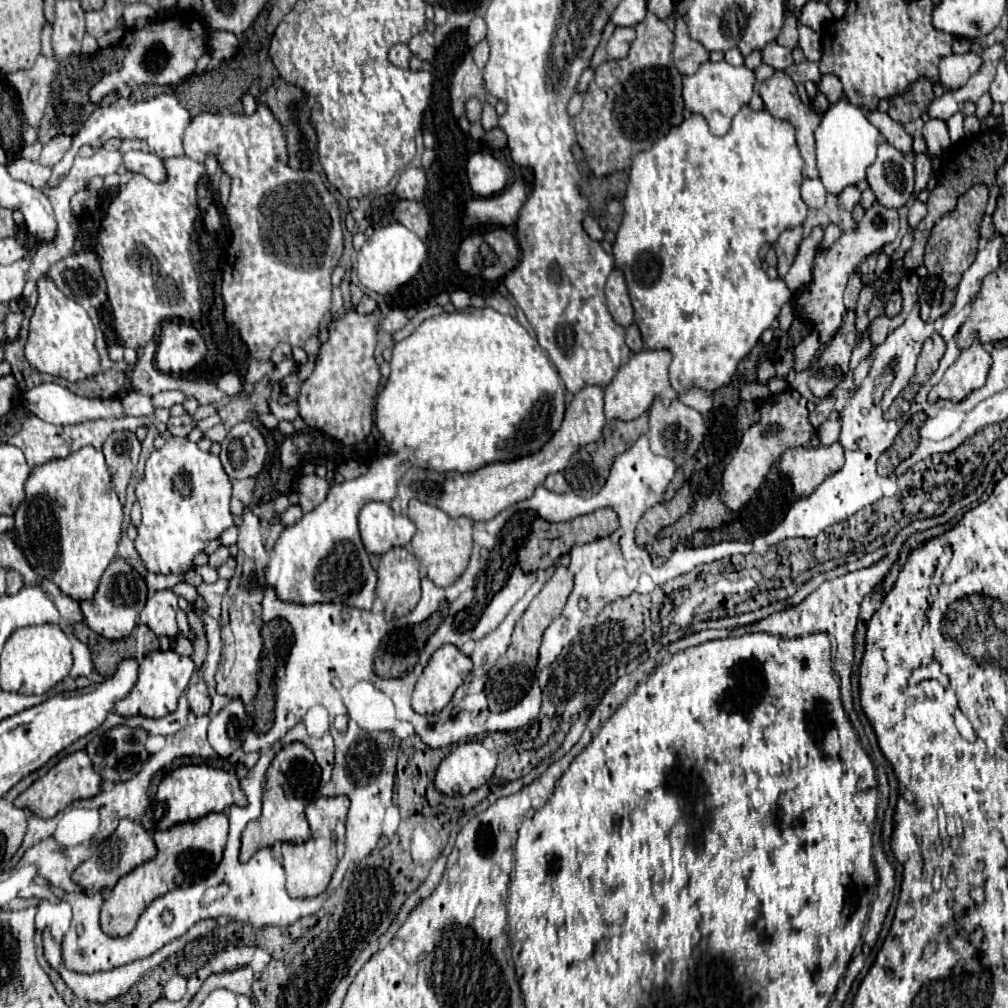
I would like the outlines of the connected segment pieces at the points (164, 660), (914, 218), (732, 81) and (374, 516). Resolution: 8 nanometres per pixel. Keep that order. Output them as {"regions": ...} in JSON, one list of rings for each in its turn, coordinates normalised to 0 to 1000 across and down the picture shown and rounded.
{"regions":[[[[167,645],[167,647],[151,647],[149,651],[143,653],[141,661],[139,661],[139,671],[135,681],[131,683],[131,687],[119,694],[113,700],[113,706],[119,710],[145,710],[145,712],[163,712],[163,708],[169,708],[171,704],[175,704],[177,692],[183,687],[183,683],[188,677],[188,671],[192,669],[192,657],[190,653],[181,653],[175,647]]],[[[907,198],[905,204],[903,204],[903,210],[901,210],[901,220],[905,226],[911,224],[911,220],[919,214],[919,204],[913,200],[913,198]]],[[[700,62],[692,67],[690,73],[679,75],[679,105],[687,113],[696,113],[706,129],[706,133],[718,135],[722,133],[726,125],[726,117],[732,113],[732,109],[740,103],[744,103],[744,97],[748,93],[750,83],[750,71],[740,65],[724,65],[722,62]]],[[[365,498],[357,510],[357,532],[365,550],[383,550],[391,542],[407,540],[413,522],[405,512],[393,510],[383,498]]]]}

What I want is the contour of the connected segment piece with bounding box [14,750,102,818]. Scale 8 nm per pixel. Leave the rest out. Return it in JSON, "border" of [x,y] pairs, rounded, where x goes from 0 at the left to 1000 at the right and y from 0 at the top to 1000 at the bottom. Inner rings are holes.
{"border":[[[79,744],[73,748],[67,748],[54,762],[50,762],[46,770],[38,772],[26,786],[22,786],[14,794],[14,800],[28,802],[34,808],[40,808],[40,812],[54,812],[58,806],[67,802],[71,796],[93,792],[99,786],[99,778],[101,778],[101,772],[99,772],[99,768],[93,766],[91,756],[85,750],[85,744]]]}

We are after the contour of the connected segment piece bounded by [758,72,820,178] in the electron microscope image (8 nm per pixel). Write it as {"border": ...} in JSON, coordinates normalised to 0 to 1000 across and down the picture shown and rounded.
{"border":[[[770,71],[766,77],[758,79],[752,83],[752,93],[754,97],[758,99],[758,107],[768,115],[768,117],[774,117],[774,119],[780,119],[788,125],[790,129],[790,143],[794,147],[794,153],[800,161],[796,173],[798,177],[812,177],[812,169],[810,169],[810,145],[808,145],[808,129],[810,125],[813,123],[813,115],[802,105],[802,103],[796,103],[794,97],[792,97],[792,91],[790,91],[790,85],[786,81],[786,77],[782,77],[780,71]]]}

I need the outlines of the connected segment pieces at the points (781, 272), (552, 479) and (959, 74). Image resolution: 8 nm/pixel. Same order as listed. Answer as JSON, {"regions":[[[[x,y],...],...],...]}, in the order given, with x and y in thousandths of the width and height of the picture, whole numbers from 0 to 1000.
{"regions":[[[[784,226],[784,228],[778,228],[774,232],[774,236],[768,240],[768,248],[770,248],[770,254],[772,254],[772,274],[778,276],[780,270],[784,268],[788,256],[790,256],[790,250],[792,250],[792,244],[796,240],[796,226]]],[[[554,468],[554,470],[546,470],[542,476],[540,476],[540,484],[548,486],[548,488],[562,488],[563,486],[563,480],[560,476],[560,472]]],[[[966,52],[958,54],[942,54],[933,60],[933,81],[938,89],[946,89],[956,85],[968,69],[974,65],[974,56]]]]}

